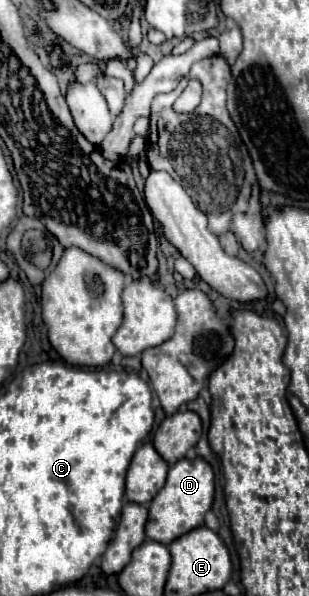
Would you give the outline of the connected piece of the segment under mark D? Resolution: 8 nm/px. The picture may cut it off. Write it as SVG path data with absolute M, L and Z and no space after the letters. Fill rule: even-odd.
M180 459L168 471L166 485L158 491L148 507L148 523L146 523L146 537L158 543L168 545L176 537L196 529L202 525L206 511L210 509L214 499L214 473L212 467L202 459Z

